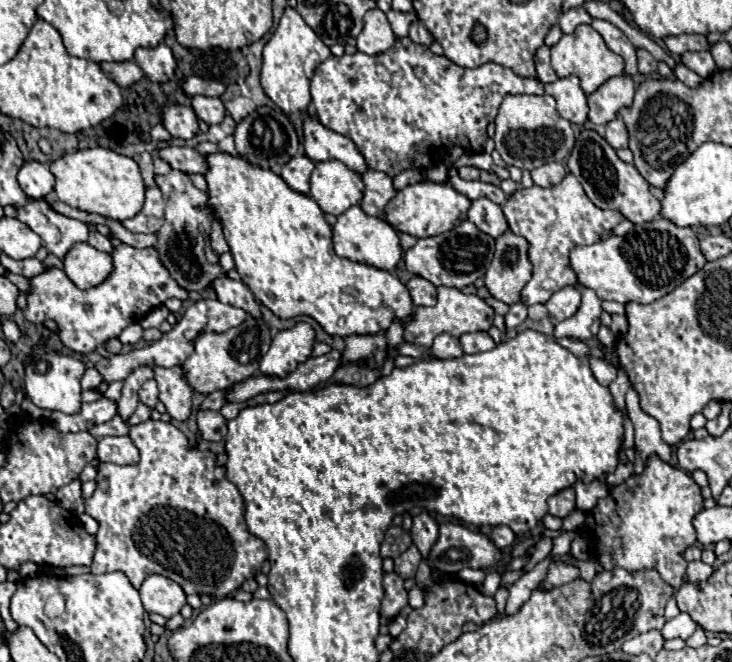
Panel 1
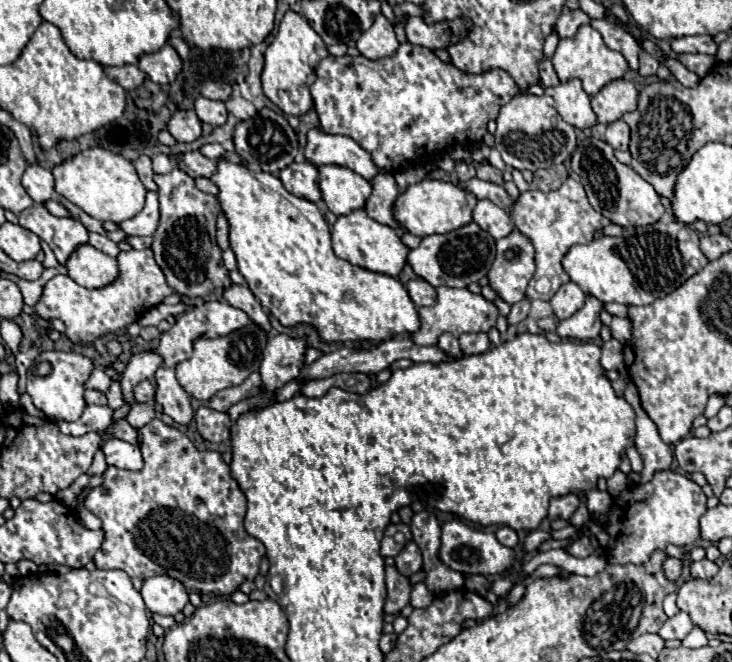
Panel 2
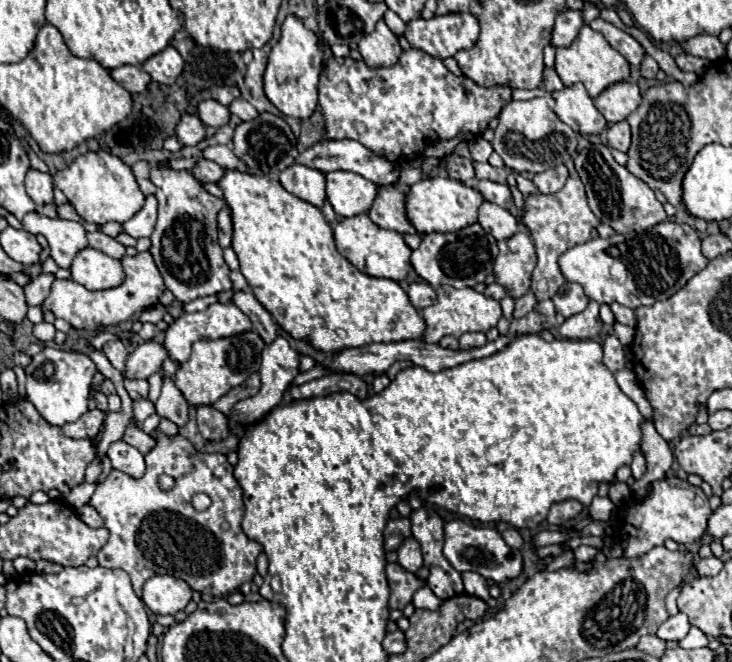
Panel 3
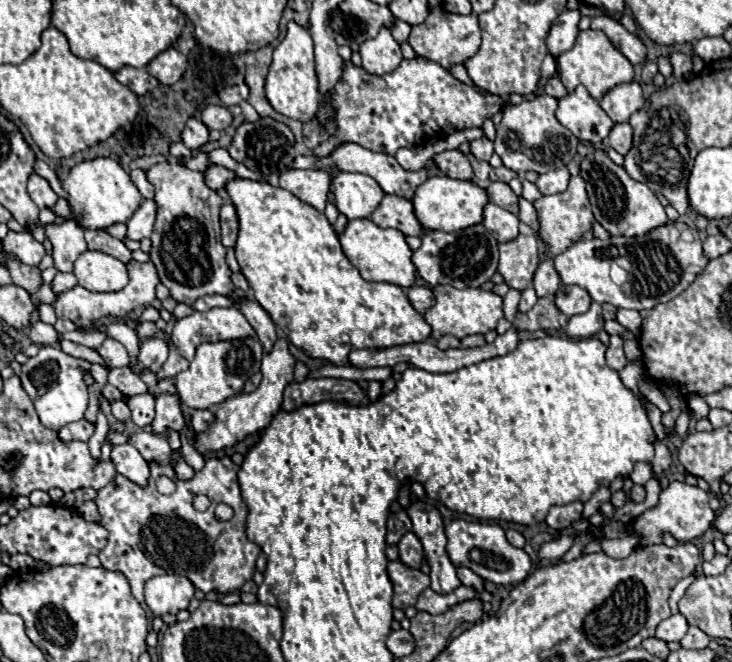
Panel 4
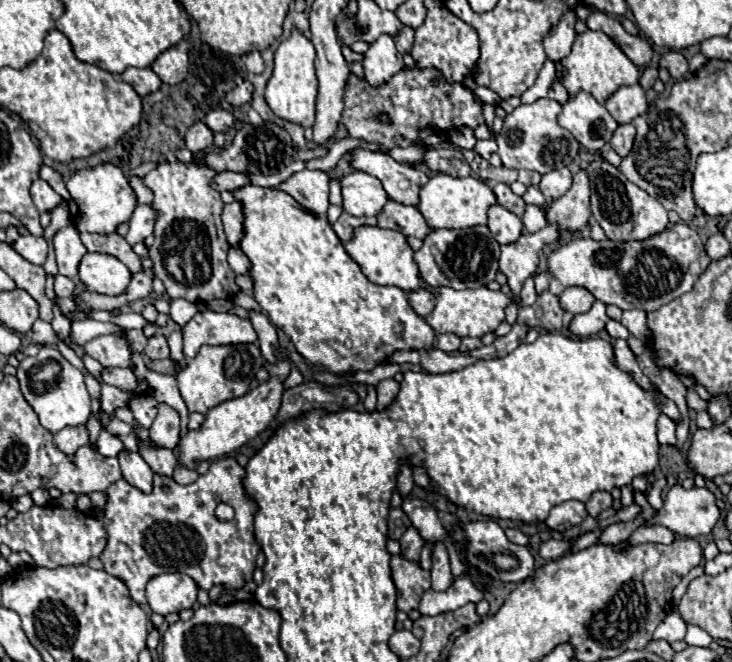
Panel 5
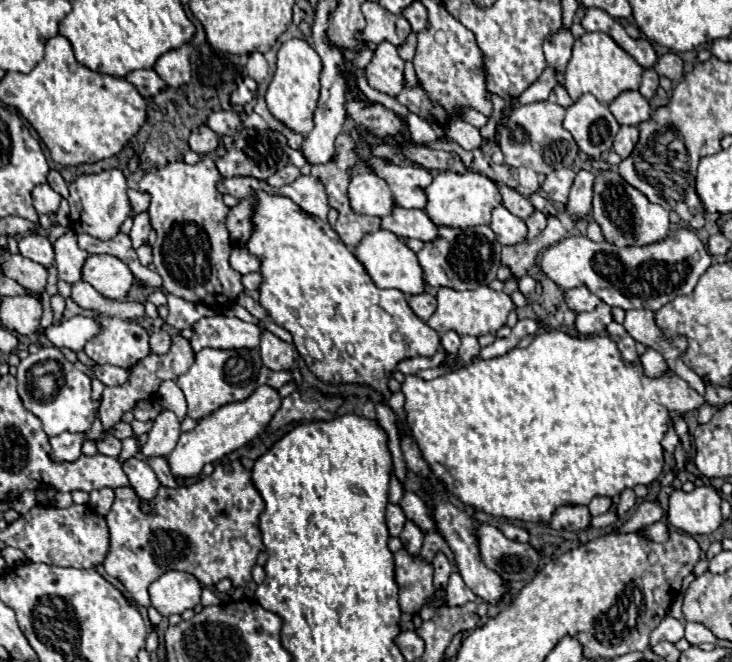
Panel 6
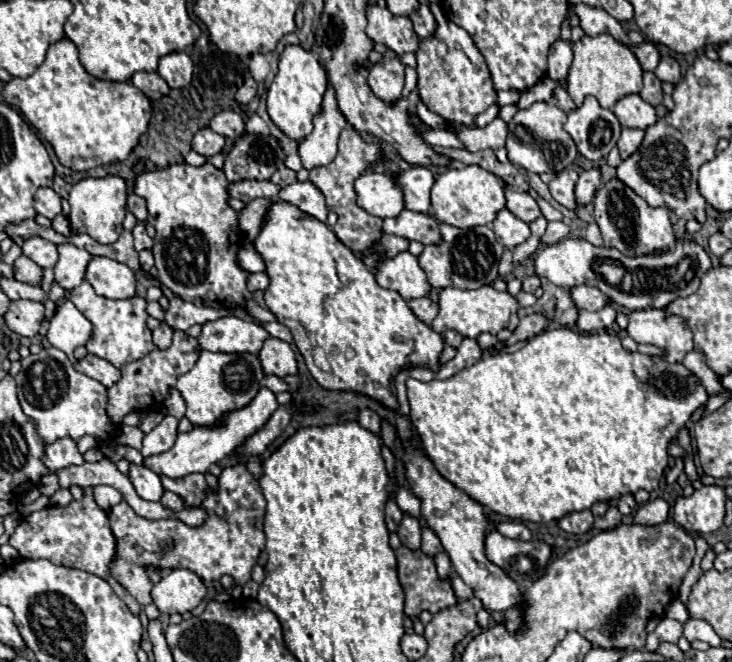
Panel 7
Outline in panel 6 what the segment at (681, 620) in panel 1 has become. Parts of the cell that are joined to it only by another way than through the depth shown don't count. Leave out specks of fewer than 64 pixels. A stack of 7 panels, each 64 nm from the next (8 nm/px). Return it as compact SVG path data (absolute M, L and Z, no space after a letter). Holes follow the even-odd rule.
M666 616L660 626L650 634L650 646L656 646L662 640L678 642L684 636L684 624L672 616Z

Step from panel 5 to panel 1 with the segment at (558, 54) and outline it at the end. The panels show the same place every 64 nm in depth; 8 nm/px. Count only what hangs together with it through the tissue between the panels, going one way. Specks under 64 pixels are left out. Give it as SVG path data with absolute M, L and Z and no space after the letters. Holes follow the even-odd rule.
M578 6L578 8L572 8L572 10L564 12L564 14L560 16L560 20L558 20L558 26L560 26L562 34L572 34L572 32L576 30L576 26L580 26L580 24L590 24L590 22L592 22L590 14L588 14L582 6Z

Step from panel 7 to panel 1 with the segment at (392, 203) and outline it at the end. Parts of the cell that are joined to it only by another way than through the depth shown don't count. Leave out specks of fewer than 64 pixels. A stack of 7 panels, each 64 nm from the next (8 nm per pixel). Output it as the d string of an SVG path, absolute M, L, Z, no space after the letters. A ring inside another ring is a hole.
M338 160L316 164L310 178L310 196L318 206L334 216L344 214L350 206L358 206L364 196L360 174L352 172Z

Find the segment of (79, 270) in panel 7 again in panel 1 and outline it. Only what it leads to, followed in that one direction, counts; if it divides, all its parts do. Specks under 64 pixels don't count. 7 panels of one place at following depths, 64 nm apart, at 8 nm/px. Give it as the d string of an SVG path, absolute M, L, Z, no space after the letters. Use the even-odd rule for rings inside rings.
M32 200L22 206L18 210L18 220L30 226L30 230L42 238L44 248L56 258L64 258L74 244L88 240L88 226L54 212L48 200Z

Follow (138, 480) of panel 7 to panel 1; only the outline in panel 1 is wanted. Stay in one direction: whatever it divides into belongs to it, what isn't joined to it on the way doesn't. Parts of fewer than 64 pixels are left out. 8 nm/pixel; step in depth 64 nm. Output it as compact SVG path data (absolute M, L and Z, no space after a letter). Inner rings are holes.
M106 436L98 440L98 458L112 464L136 464L140 460L138 448L128 436Z

